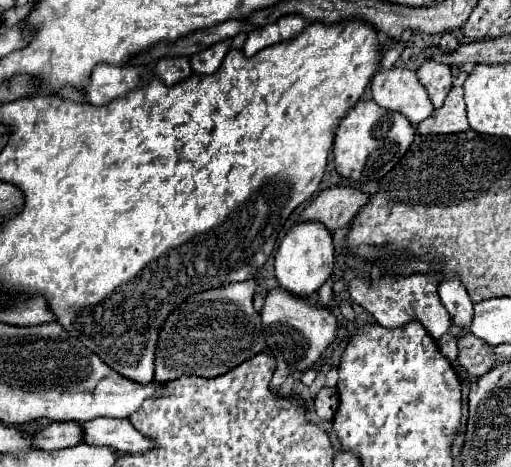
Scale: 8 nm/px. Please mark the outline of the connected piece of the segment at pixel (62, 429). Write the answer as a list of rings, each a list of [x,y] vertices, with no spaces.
[[[52,422],[32,436],[32,446],[38,450],[62,450],[80,444],[82,426],[78,422]]]

